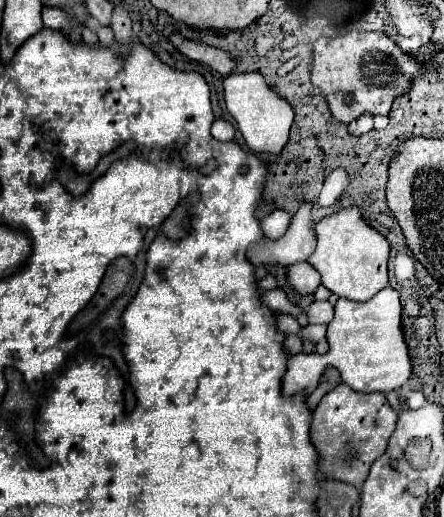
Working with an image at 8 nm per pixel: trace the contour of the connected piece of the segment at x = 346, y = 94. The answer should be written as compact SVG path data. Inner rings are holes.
M351 31L335 39L317 39L313 49L311 83L327 95L333 117L351 123L361 113L389 115L393 101L411 91L415 79L427 71L427 65L425 59L405 53L385 33Z

